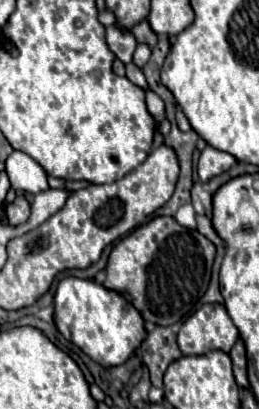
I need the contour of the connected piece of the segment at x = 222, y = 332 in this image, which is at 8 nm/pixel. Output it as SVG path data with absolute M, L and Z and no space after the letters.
M208 303L184 321L178 331L178 347L184 355L204 355L214 349L228 353L238 337L240 331L224 305Z

